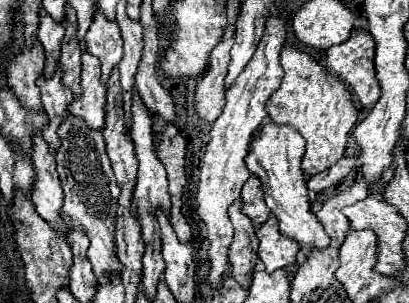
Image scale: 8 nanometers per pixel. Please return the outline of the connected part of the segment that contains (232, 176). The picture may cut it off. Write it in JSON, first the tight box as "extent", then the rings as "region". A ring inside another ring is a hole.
{"extent":[197,17,287,287],"region":[[[271,17],[267,21],[263,39],[257,45],[257,51],[253,59],[247,63],[243,73],[235,79],[235,83],[227,91],[227,103],[223,107],[223,113],[211,127],[211,141],[203,157],[203,167],[201,167],[201,181],[197,189],[197,203],[199,203],[199,217],[207,223],[207,239],[211,243],[209,247],[209,259],[211,259],[211,271],[209,271],[209,281],[213,287],[219,287],[221,275],[227,269],[227,247],[233,235],[231,221],[227,217],[227,207],[241,197],[241,187],[249,179],[249,169],[245,167],[245,157],[247,149],[251,143],[251,137],[255,129],[263,123],[267,117],[265,113],[265,103],[269,95],[277,89],[281,83],[281,65],[279,65],[279,51],[285,45],[285,27],[287,19],[285,17]]]}

